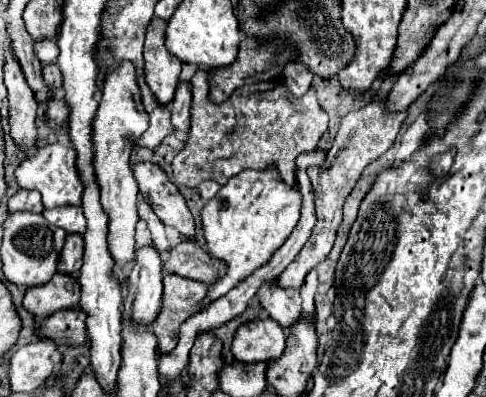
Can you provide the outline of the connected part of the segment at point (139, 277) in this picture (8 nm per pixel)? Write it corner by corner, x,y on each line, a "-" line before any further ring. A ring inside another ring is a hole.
153,244
139,248
129,276
129,290
123,302
123,320
151,326
161,308
163,262

